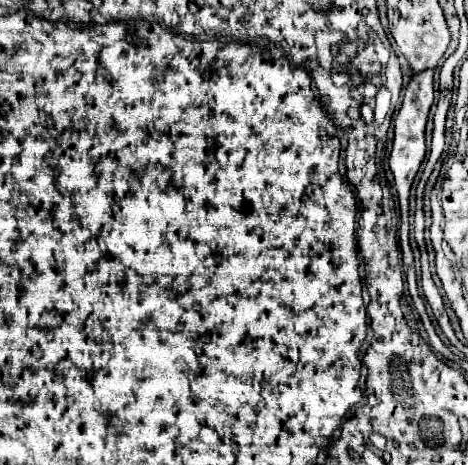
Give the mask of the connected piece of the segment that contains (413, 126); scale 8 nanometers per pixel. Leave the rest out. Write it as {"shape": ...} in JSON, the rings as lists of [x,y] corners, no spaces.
{"shape":[[[424,70],[424,74],[414,74],[412,82],[408,84],[406,88],[406,94],[404,94],[404,102],[402,102],[402,108],[400,112],[396,114],[396,120],[394,120],[394,144],[392,144],[392,152],[390,152],[388,163],[392,174],[394,174],[394,184],[396,192],[398,192],[398,204],[400,204],[400,223],[399,223],[399,245],[402,254],[402,262],[404,264],[404,270],[406,270],[406,280],[408,280],[408,288],[410,288],[410,294],[412,294],[412,300],[414,300],[414,306],[420,314],[420,320],[424,324],[424,328],[427,335],[430,336],[430,346],[434,346],[436,352],[444,354],[448,360],[452,358],[452,354],[448,352],[448,348],[444,346],[444,342],[438,338],[428,314],[426,314],[426,308],[424,308],[424,302],[422,298],[418,296],[418,290],[416,290],[416,274],[414,274],[414,256],[409,243],[410,224],[409,224],[409,196],[414,182],[414,176],[424,160],[424,154],[426,154],[426,144],[424,144],[424,128],[426,128],[426,120],[428,120],[428,112],[430,112],[430,106],[432,106],[432,100],[434,100],[434,86],[432,86],[432,70]]]}

